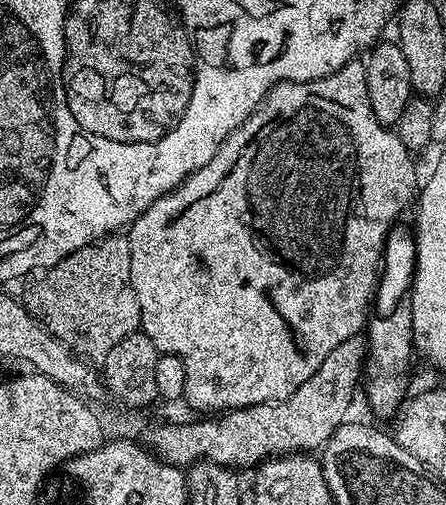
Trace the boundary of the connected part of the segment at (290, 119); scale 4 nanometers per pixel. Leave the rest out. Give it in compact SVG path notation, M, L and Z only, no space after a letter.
M360 59L352 60L347 66L343 66L339 71L327 78L319 78L311 82L283 80L281 83L273 85L264 100L257 105L256 110L221 143L221 149L217 152L217 160L220 163L229 164L229 173L218 182L217 189L214 192L185 192L186 190L169 192L165 196L160 196L151 206L147 206L147 210L143 212L141 217L133 221L127 229L129 245L131 246L131 270L129 273L131 274L131 286L135 290L135 298L139 302L139 314L141 315L140 331L144 332L147 338L151 338L151 342L157 347L158 353L166 356L178 356L183 362L183 366L187 370L187 386L185 387L183 397L184 403L187 402L191 407L198 408L201 411L198 413L201 414L215 414L218 413L215 411L219 408L221 408L220 410L232 410L235 408L249 408L252 404L273 404L277 400L282 400L291 394L295 394L295 390L299 390L299 386L303 386L303 382L307 382L307 378L311 378L315 374L315 370L319 370L319 366L323 366L327 354L331 354L331 350L335 350L335 346L347 342L347 338L358 335L366 327L367 317L370 315L371 305L375 299L379 269L383 264L385 240L389 237L390 228L398 223L400 216L397 215L408 204L410 207L414 203L415 193L419 188L419 180L417 184L417 168L413 165L413 160L415 160L414 153L409 152L407 146L403 146L403 142L397 137L396 131L392 127L381 124L379 118L375 118L375 110L371 110L371 98L367 98L365 66Z

